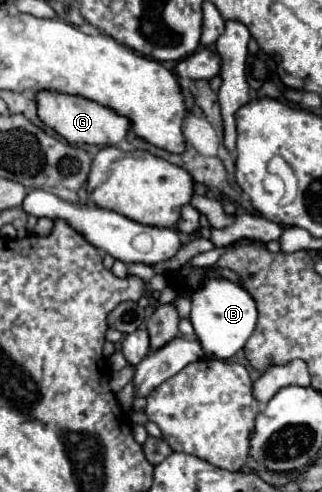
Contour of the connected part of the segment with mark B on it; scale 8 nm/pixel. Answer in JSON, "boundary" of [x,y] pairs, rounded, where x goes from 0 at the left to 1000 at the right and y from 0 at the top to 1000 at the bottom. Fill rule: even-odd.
{"boundary":[[[649,563],[618,587],[599,591],[593,616],[593,657],[643,726],[699,734],[755,709],[798,657],[798,624],[786,604],[748,579],[717,575],[711,567]]]}

